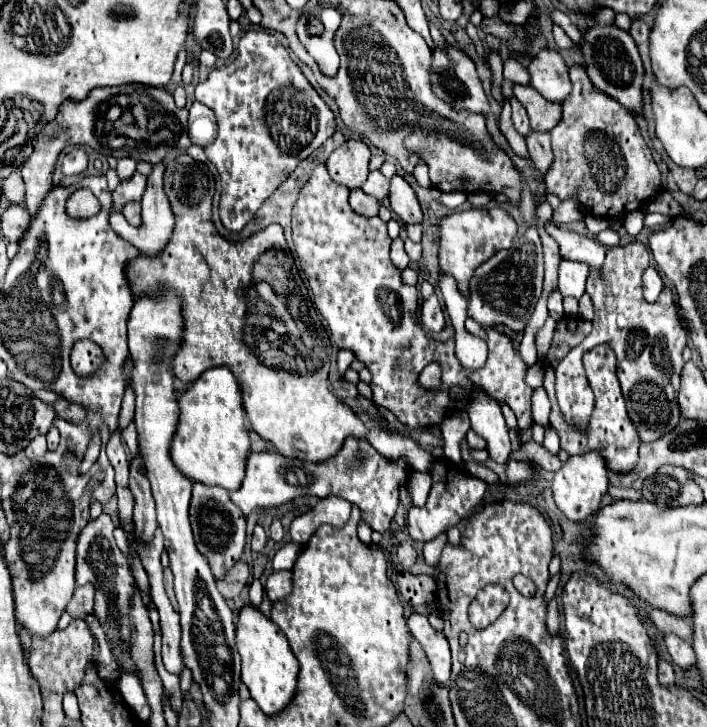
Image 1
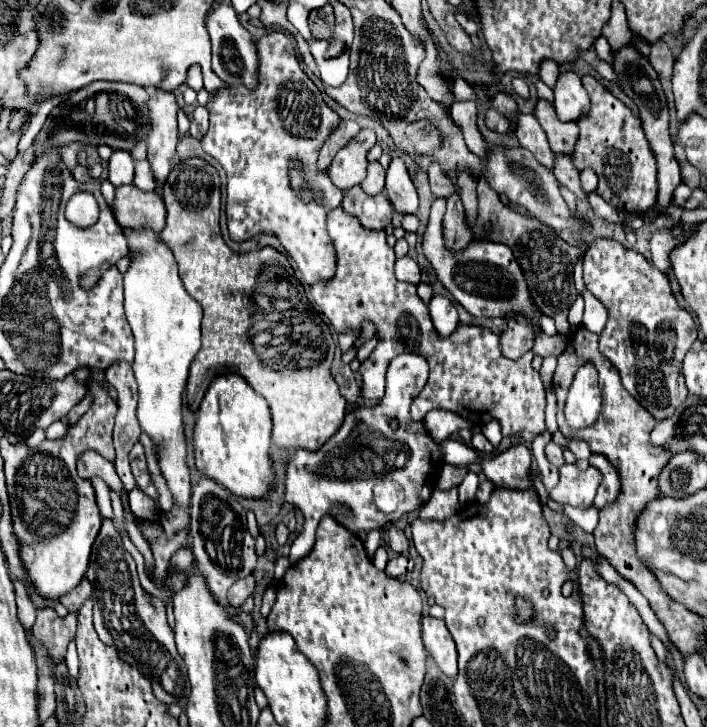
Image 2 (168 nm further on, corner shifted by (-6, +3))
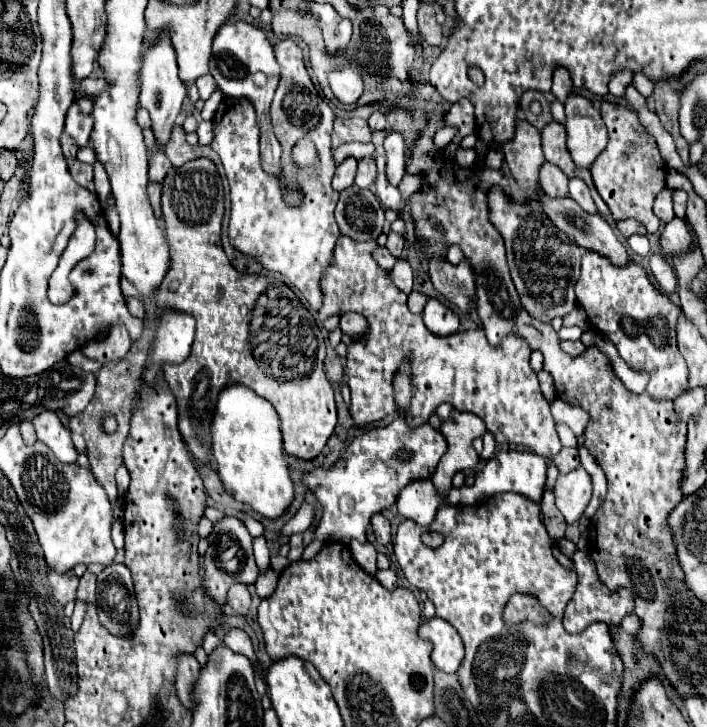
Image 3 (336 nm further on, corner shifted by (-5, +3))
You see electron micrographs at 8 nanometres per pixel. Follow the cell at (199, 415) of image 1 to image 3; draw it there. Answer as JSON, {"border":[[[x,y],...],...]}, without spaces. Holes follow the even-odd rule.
{"border":[[[229,386],[219,394],[211,424],[213,456],[227,492],[265,518],[279,518],[293,502],[293,482],[283,452],[281,422],[275,408],[245,386]]]}

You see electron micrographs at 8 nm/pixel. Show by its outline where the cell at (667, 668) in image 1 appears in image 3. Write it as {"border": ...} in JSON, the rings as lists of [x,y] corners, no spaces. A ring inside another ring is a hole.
{"border":[[[629,614],[629,616],[623,618],[621,628],[623,628],[623,632],[627,632],[627,634],[637,634],[639,628],[641,628],[641,622],[639,622],[639,618],[637,618],[635,614]]]}

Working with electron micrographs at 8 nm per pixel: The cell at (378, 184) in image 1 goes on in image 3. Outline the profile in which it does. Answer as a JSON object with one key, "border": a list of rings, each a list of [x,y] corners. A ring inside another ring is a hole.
{"border":[[[363,156],[357,160],[357,176],[355,176],[355,184],[359,188],[367,188],[375,182],[375,174],[377,174],[377,168],[375,168],[375,158],[373,156]]]}

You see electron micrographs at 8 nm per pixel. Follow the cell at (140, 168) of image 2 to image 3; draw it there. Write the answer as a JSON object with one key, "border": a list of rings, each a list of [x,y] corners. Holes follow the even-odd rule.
{"border":[[[157,150],[155,154],[149,156],[149,180],[151,182],[163,182],[169,168],[171,168],[171,162],[163,150]]]}

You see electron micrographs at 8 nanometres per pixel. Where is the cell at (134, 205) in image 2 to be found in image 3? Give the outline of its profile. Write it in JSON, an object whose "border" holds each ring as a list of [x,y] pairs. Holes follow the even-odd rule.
{"border":[[[149,182],[149,200],[153,206],[153,214],[157,216],[157,222],[161,222],[161,184]]]}

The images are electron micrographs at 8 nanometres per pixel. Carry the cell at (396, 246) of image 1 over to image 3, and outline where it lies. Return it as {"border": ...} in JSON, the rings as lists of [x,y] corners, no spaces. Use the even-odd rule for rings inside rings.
{"border":[[[389,232],[389,236],[387,236],[387,250],[395,256],[395,258],[399,258],[401,256],[401,250],[403,250],[403,244],[405,244],[405,240],[403,240],[403,236],[401,234],[397,234],[397,232]]]}

